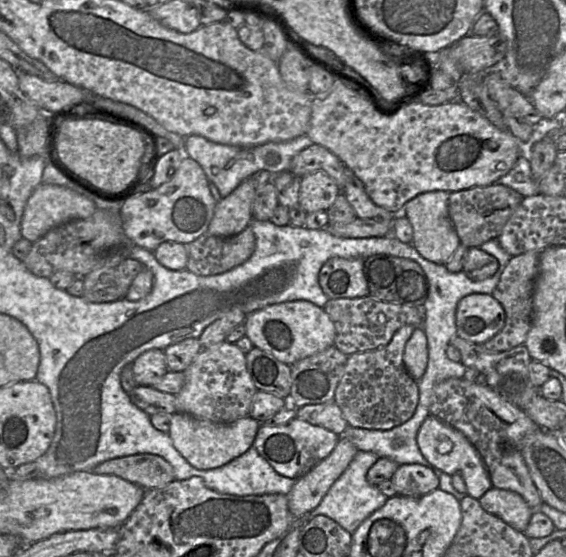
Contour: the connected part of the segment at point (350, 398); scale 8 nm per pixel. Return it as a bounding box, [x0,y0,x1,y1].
[334,325,418,430]

